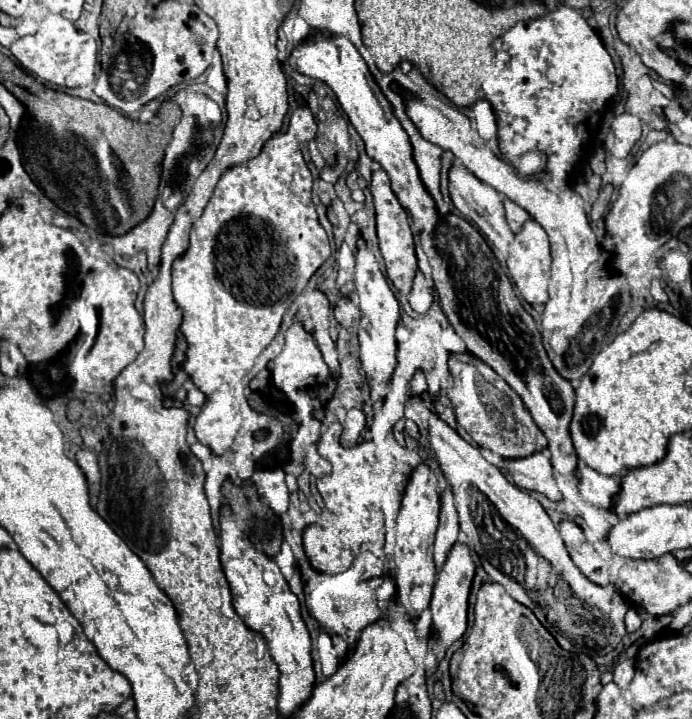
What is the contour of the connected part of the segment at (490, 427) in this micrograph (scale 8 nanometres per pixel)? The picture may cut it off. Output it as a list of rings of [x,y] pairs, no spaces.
[[[452,354],[448,364],[454,378],[448,396],[454,402],[458,424],[478,446],[488,448],[502,458],[526,458],[548,446],[546,436],[540,432],[530,412],[524,410],[518,394],[488,364],[472,354]]]

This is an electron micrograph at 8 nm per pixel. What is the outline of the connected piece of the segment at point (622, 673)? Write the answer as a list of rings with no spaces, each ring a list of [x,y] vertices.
[[[622,660],[620,664],[616,664],[614,668],[614,682],[620,686],[620,688],[626,688],[630,684],[634,676],[634,666],[630,660]]]

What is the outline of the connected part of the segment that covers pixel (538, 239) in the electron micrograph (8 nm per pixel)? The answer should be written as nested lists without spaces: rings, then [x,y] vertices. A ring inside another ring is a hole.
[[[528,220],[522,230],[514,236],[512,242],[512,254],[508,256],[508,270],[510,276],[518,288],[518,292],[522,294],[522,298],[528,304],[546,304],[548,300],[548,276],[550,276],[550,244],[548,244],[548,236],[544,232],[544,228],[540,224],[536,224],[536,220]]]

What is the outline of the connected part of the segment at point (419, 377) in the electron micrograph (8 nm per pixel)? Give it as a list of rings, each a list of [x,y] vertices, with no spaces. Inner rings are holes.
[[[416,372],[416,374],[414,374],[414,378],[412,378],[412,382],[410,382],[410,388],[412,388],[412,396],[414,396],[414,400],[418,400],[420,392],[426,390],[426,378],[424,378],[422,372]]]

